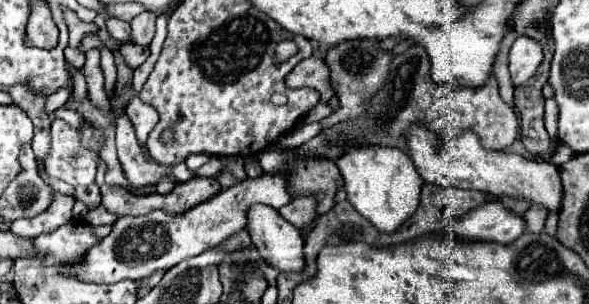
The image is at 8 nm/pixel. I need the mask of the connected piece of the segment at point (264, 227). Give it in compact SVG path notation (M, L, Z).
M254 206L248 212L248 232L252 236L252 244L260 252L260 260L274 266L278 272L302 272L304 270L304 238L298 228L284 222L270 206Z

